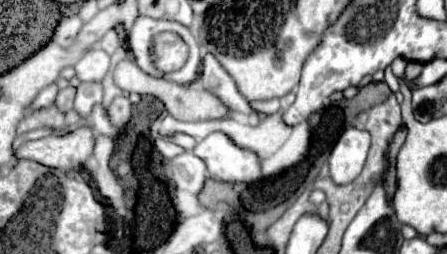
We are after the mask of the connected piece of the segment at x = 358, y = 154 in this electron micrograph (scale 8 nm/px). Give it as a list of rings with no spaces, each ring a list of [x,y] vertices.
[[[347,128],[329,156],[329,176],[335,184],[349,184],[363,170],[371,136],[357,128]]]

